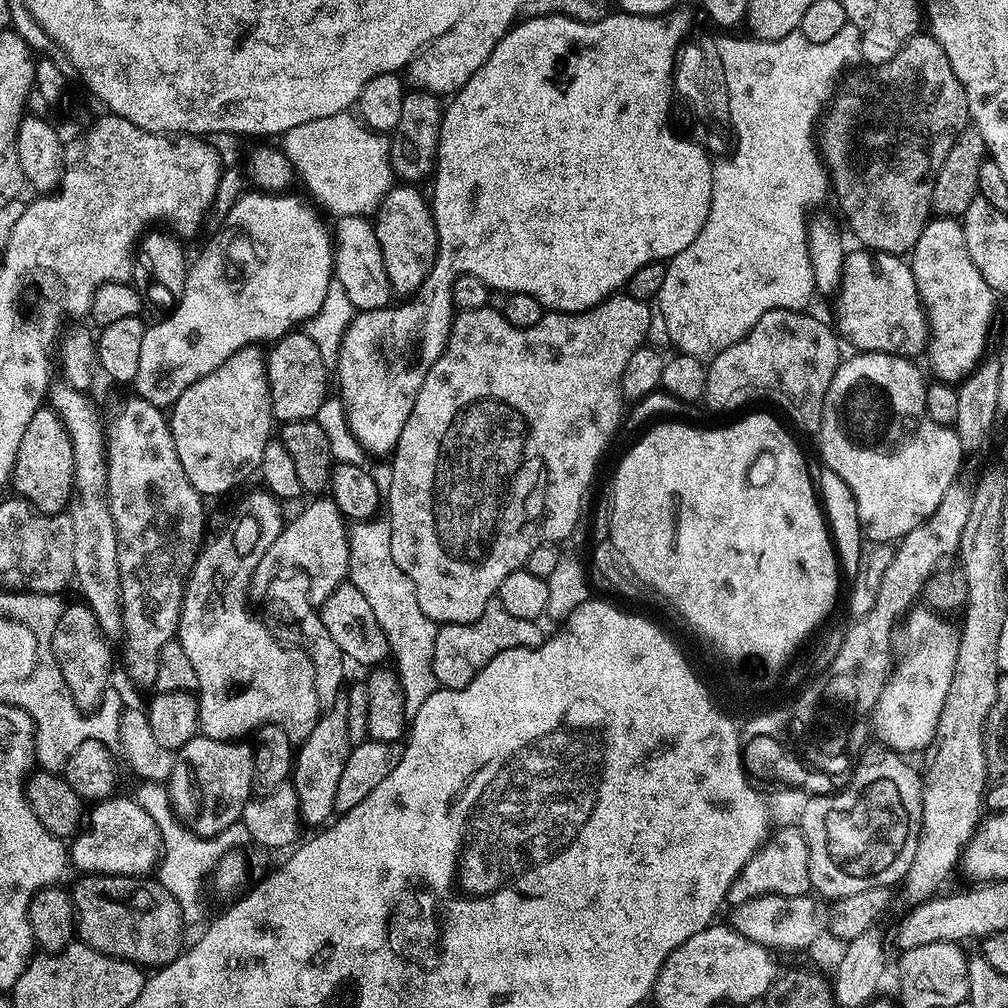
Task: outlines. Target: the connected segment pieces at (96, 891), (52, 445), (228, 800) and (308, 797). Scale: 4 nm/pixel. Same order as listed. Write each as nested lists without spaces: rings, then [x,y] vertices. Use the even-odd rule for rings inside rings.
[[[87,874],[79,879],[70,888],[70,895],[76,907],[76,936],[83,943],[102,954],[130,960],[148,970],[162,968],[180,956],[185,943],[183,910],[158,879]]]
[[[41,406],[34,414],[34,418],[30,418],[29,424],[26,425],[26,434],[22,434],[22,446],[18,446],[16,465],[10,477],[11,487],[16,487],[15,495],[27,500],[33,509],[44,514],[60,514],[69,507],[74,495],[73,474],[74,450],[64,421],[61,420],[60,413],[55,407]]]
[[[198,734],[186,742],[175,753],[175,764],[170,777],[170,803],[177,820],[188,827],[189,833],[214,837],[231,824],[237,823],[244,815],[244,807],[253,799],[252,790],[252,753],[251,743],[233,742],[231,740],[215,740],[209,736]]]
[[[321,711],[320,717],[316,719],[314,730],[310,730],[310,734],[302,741],[295,753],[294,767],[290,777],[290,783],[296,789],[300,819],[305,825],[324,826],[333,819],[334,794],[338,790],[338,777],[342,774],[342,766],[346,766],[349,751],[344,711]]]

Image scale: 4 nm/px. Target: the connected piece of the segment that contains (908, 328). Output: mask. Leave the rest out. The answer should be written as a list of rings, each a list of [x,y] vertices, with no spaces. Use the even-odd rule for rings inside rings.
[[[868,250],[859,251],[849,251],[844,258],[838,291],[840,301],[836,304],[835,327],[839,335],[860,352],[885,352],[891,356],[916,358],[929,343],[930,329],[911,267],[905,261],[903,264],[899,255],[890,252],[873,255]]]

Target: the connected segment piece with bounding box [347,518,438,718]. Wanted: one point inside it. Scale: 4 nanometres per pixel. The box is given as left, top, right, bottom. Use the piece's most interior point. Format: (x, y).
(388, 591)

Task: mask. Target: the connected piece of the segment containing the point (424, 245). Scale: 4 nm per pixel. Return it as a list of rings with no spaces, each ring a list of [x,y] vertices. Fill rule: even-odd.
[[[393,186],[374,215],[378,246],[382,246],[382,262],[390,278],[393,293],[400,298],[411,297],[422,286],[426,274],[436,261],[436,223],[429,201],[416,186]]]

